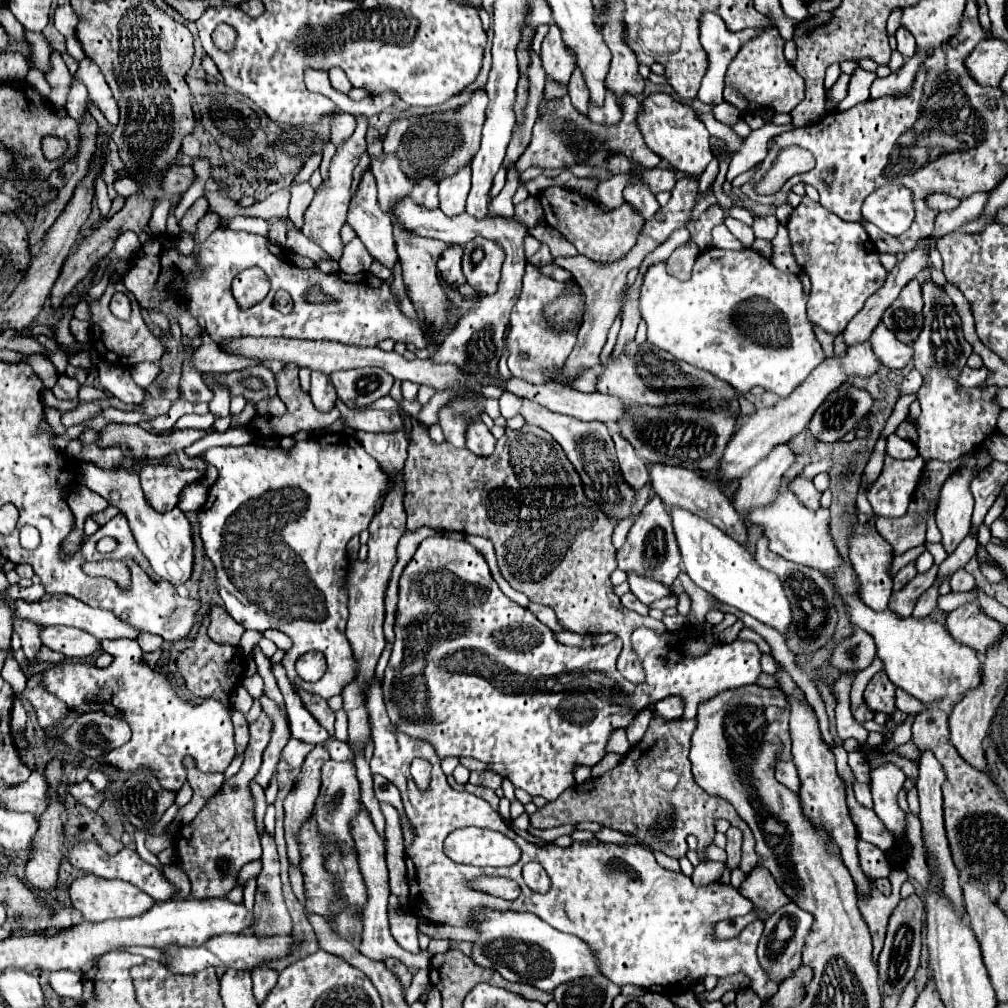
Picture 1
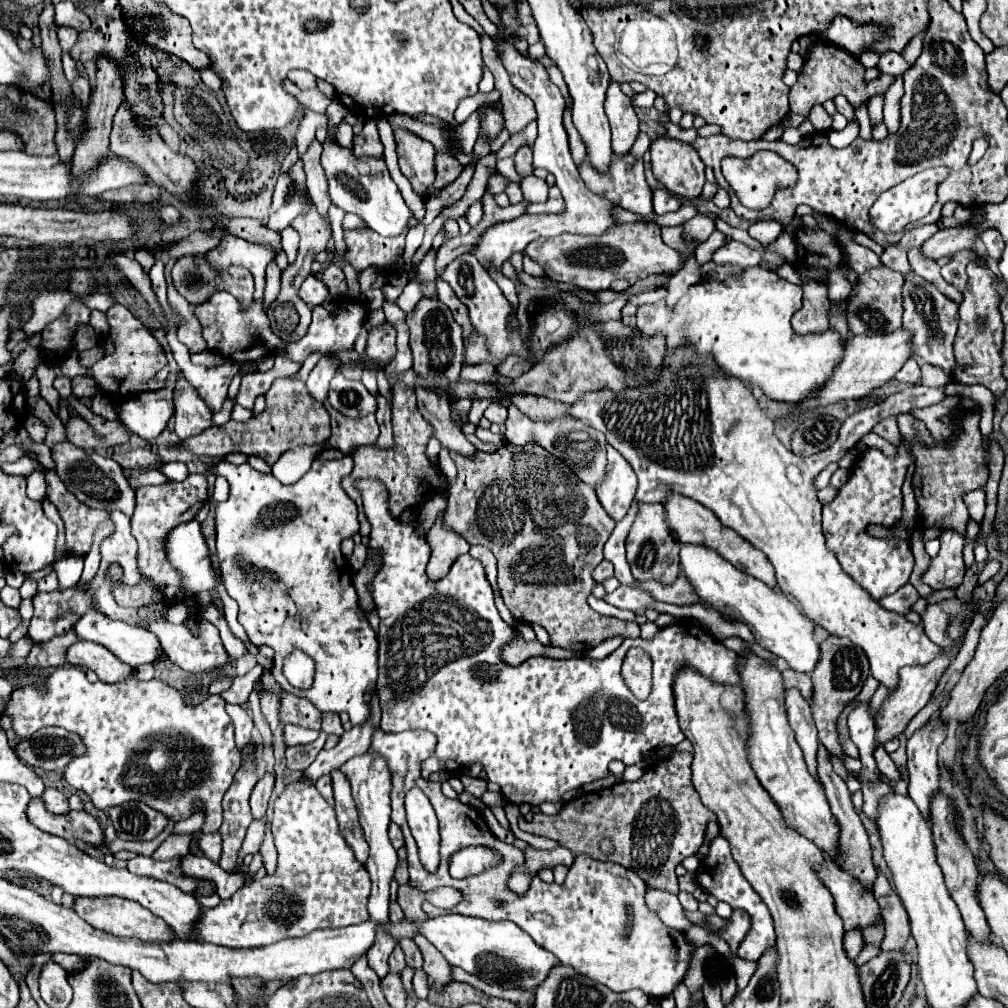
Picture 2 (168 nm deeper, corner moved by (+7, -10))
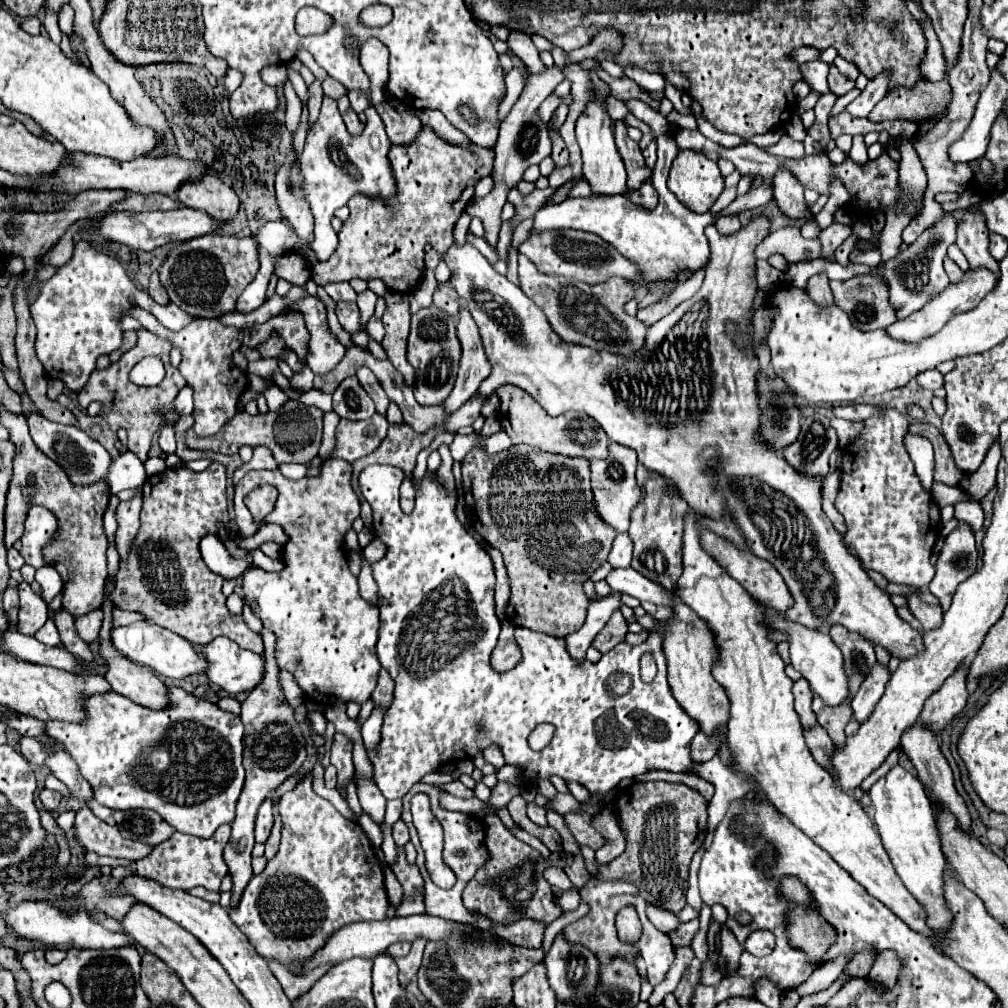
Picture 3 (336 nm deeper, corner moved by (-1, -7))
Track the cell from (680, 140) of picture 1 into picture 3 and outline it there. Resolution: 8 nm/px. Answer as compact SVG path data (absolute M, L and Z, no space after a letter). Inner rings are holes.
M682 149L672 161L668 189L694 213L706 213L724 189L718 165L706 155Z

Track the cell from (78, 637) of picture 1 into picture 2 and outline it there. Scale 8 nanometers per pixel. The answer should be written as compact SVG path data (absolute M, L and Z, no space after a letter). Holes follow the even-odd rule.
M76 642L66 652L66 662L72 666L88 668L98 674L106 684L118 684L132 676L132 668L118 660L108 648L96 642Z

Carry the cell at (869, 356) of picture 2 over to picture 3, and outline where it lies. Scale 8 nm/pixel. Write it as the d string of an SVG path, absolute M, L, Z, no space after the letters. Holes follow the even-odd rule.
M976 269L976 273L966 271L966 275L964 275L964 279L960 283L956 283L956 285L950 283L948 289L944 293L936 295L930 303L926 303L924 309L912 313L906 319L898 319L896 323L892 323L886 329L886 333L896 341L908 341L908 343L924 341L924 337L932 337L932 333L938 333L954 315L964 313L968 309L974 309L980 303L980 299L984 299L986 293L990 293L994 289L994 285L996 285L996 277L988 269Z

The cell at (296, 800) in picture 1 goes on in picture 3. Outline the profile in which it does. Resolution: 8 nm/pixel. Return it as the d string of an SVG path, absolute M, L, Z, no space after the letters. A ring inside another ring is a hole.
M382 669L382 671L380 671L378 685L376 685L376 689L374 689L374 693L372 693L370 699L372 699L372 703L374 703L376 707L382 707L384 711L388 711L388 707L390 707L390 703L392 703L392 691L394 691L394 681L390 679L388 671Z

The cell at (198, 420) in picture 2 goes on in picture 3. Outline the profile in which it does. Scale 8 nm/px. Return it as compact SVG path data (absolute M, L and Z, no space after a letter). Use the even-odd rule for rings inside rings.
M128 309L128 317L138 319L138 323L148 329L150 333L168 339L174 347L182 353L180 373L186 379L188 387L194 389L194 425L192 431L198 437L210 437L212 433L218 433L224 423L228 423L236 415L236 403L248 385L246 373L242 373L232 363L232 353L242 345L242 331L236 327L224 327L215 319L199 318L198 321L188 325L182 331L170 331L152 317L146 309ZM204 323L204 325L202 325Z

